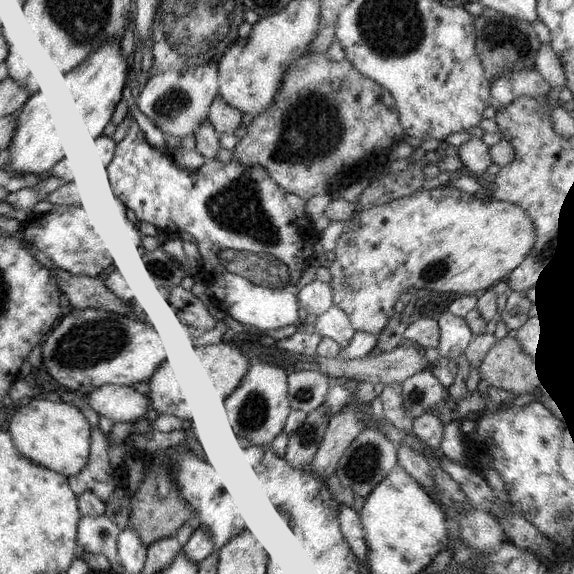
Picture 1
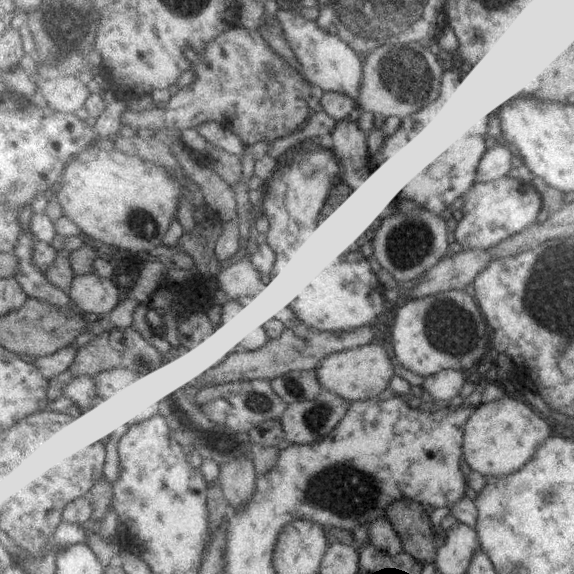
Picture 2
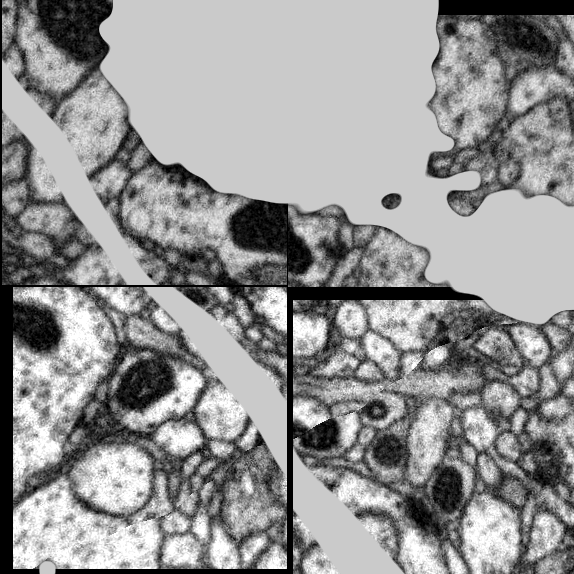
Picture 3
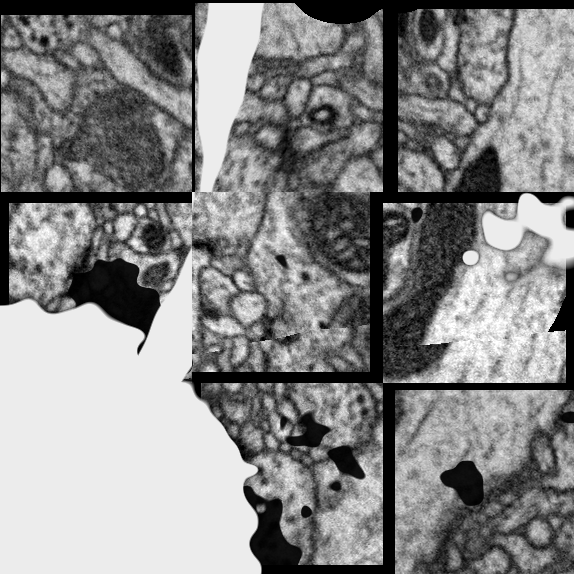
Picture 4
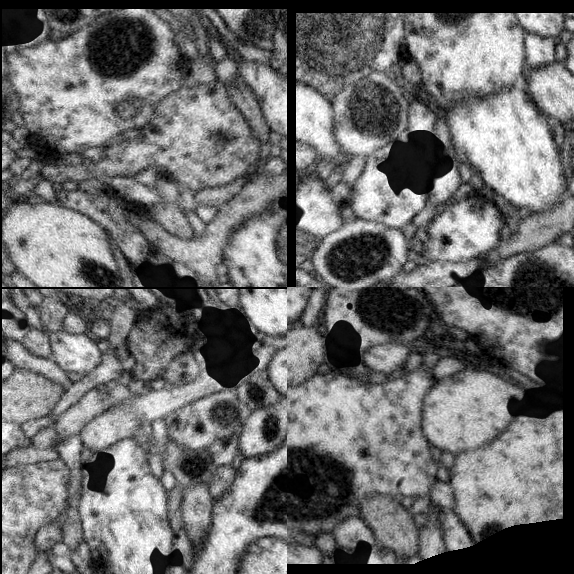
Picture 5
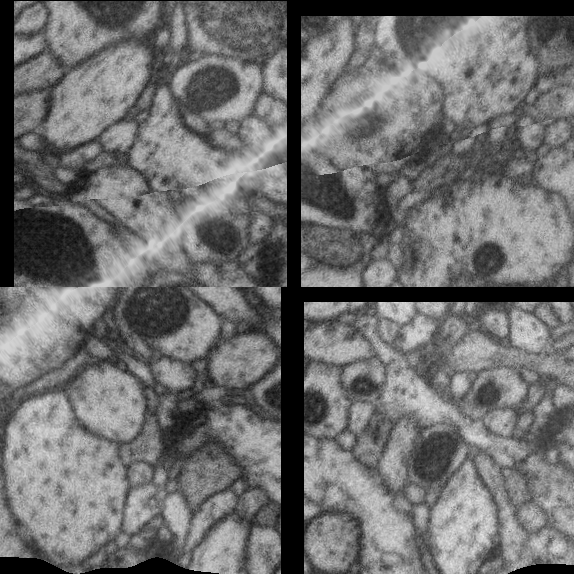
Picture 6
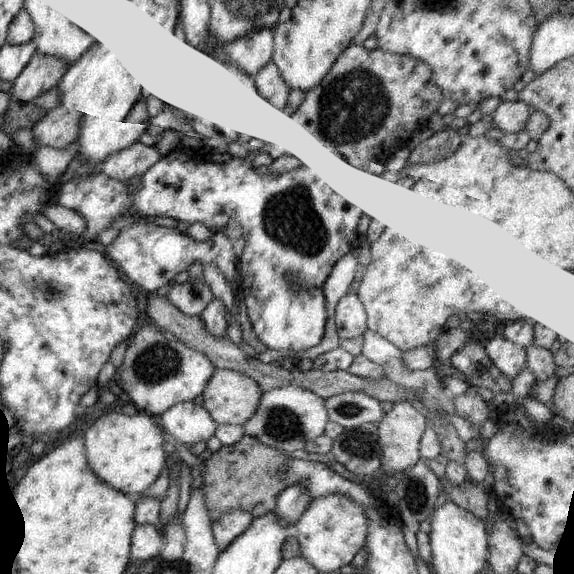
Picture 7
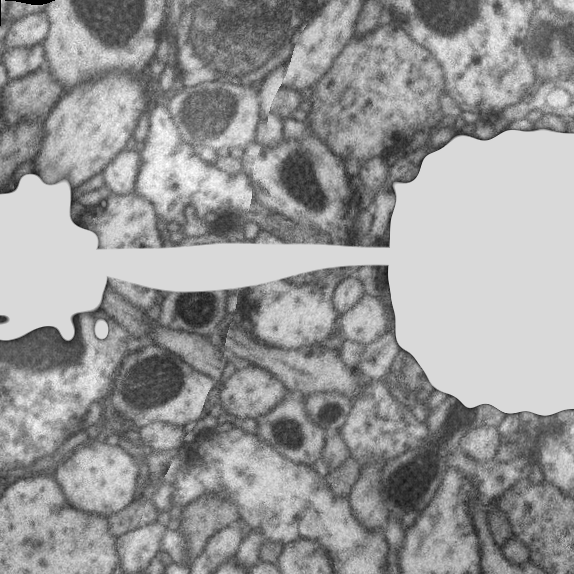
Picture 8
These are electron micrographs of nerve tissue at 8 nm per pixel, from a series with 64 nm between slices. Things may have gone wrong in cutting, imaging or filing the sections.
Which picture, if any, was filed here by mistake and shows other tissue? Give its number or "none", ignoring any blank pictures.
4

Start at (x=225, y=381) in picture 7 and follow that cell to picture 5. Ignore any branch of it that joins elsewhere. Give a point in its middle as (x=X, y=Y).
(x=292, y=357)

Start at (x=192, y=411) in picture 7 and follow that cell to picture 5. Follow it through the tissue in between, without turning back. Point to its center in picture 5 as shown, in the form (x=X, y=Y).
(x=383, y=359)

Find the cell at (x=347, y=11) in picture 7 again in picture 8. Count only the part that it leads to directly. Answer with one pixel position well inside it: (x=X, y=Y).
(x=303, y=58)

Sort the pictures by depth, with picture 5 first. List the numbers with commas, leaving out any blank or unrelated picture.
5, 2, 8, 6, 1, 3, 7

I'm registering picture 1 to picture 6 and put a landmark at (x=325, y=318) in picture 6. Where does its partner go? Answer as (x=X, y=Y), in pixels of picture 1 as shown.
(x=267, y=333)

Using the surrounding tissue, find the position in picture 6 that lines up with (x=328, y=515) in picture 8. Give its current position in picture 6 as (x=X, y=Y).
(x=354, y=491)

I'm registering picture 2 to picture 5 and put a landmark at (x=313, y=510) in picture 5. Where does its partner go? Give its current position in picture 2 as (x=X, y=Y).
(x=356, y=513)

